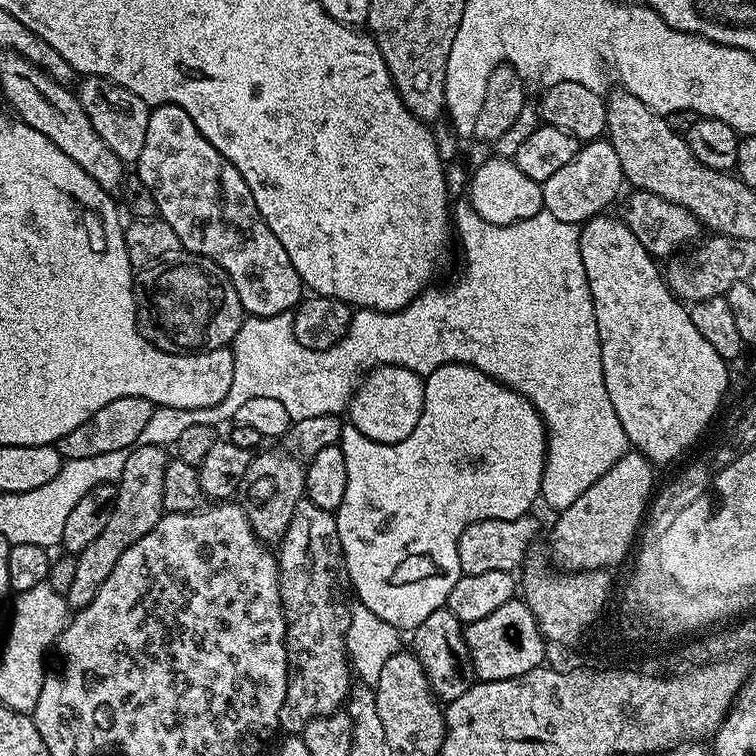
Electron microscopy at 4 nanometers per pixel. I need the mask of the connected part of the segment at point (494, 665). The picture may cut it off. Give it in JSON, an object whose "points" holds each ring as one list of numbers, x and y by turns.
{"points":[[514,598,503,606,498,606,498,610,486,614,486,618,478,618,478,622,465,624,464,641,472,659,472,671,477,681,518,678,545,663,544,635,540,633,536,615,520,598]]}

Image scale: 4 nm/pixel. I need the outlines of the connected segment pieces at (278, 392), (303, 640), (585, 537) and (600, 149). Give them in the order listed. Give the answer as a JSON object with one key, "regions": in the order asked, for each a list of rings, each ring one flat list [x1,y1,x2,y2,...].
{"regions":[[[283,312,272,316,248,316,244,325,238,330,235,340,230,347,235,356,234,378,230,382,230,390,222,402,210,407,198,407,197,410,182,410,181,408,153,407,150,422,146,422,146,430,140,435,141,444,159,444,161,446,175,445,177,438,190,426,210,426,220,428,221,425,231,423,243,403,250,402,253,398,280,399,288,411,293,423,305,418,320,417,330,413,339,415,349,404,347,396,316,396,316,390,308,382,280,382,280,380,300,380,298,374,290,374,290,364,282,364,276,356,284,352,298,350,292,342,294,338,292,312]],[[307,498,300,500,294,510,294,518,290,518,290,526,286,526,284,539,278,545,278,563,280,597,286,625,284,645,288,651,288,685,286,698,280,707,280,727,285,733,300,734,314,718,328,716,337,711,347,701,348,693,354,684,348,654,344,651,344,635,350,626,352,604,346,591,349,587,348,571,344,565,342,542,338,538,335,515,322,510,322,506,314,506,314,502]],[[629,450,622,459,614,462,614,466,610,466,610,470,606,470,606,474,602,474,602,478,598,478,598,482,594,482,594,486,590,486,590,490,586,490,586,494,582,494,582,498,578,498,578,502,555,517,552,552,564,567,561,569,573,572,589,568,611,569,612,564,620,564,627,558,632,539,637,539,646,509,654,496,652,471,651,460,641,452]],[[606,138,589,140,562,166,562,170,550,174,542,182,543,209,554,214,559,221,583,225,584,221,593,216,601,215,616,200,620,187,625,187,626,181,622,162,618,162,618,154,614,154,614,146]]]}

